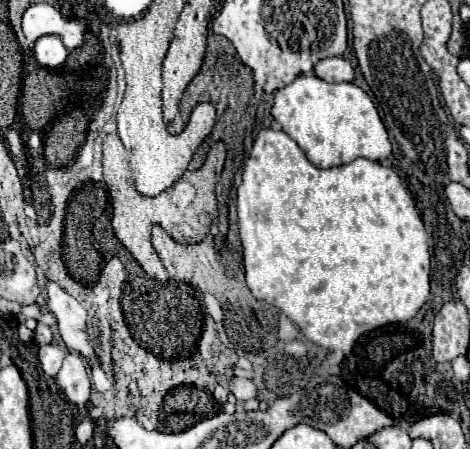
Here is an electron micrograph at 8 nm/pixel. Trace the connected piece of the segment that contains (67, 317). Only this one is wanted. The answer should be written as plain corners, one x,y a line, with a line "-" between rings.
47,280
45,284
45,292
47,292
47,306
59,322
59,334
69,352
79,352
85,358
91,358
95,346
85,332
85,322
87,322
85,308
59,284
51,280

